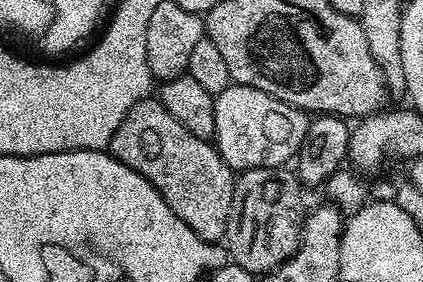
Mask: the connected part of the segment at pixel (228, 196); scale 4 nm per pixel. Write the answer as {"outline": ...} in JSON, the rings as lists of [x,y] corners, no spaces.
{"outline":[[[158,100],[138,101],[125,115],[121,127],[113,135],[109,152],[121,163],[133,167],[165,199],[169,211],[181,219],[201,239],[219,243],[226,238],[229,215],[233,211],[236,174],[221,159],[211,141],[185,131]]]}

